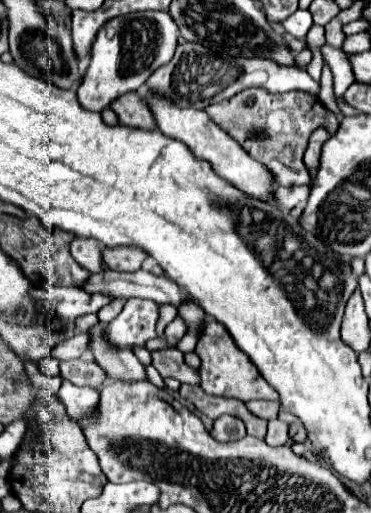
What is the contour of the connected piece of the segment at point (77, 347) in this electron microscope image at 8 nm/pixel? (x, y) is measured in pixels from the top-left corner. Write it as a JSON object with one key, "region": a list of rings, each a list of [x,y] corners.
{"region":[[[79,333],[79,335],[75,335],[73,339],[69,339],[69,341],[61,343],[61,345],[57,345],[57,347],[51,351],[51,355],[57,357],[57,359],[61,359],[61,361],[69,361],[69,359],[81,357],[85,349],[89,349],[89,333]]]}

